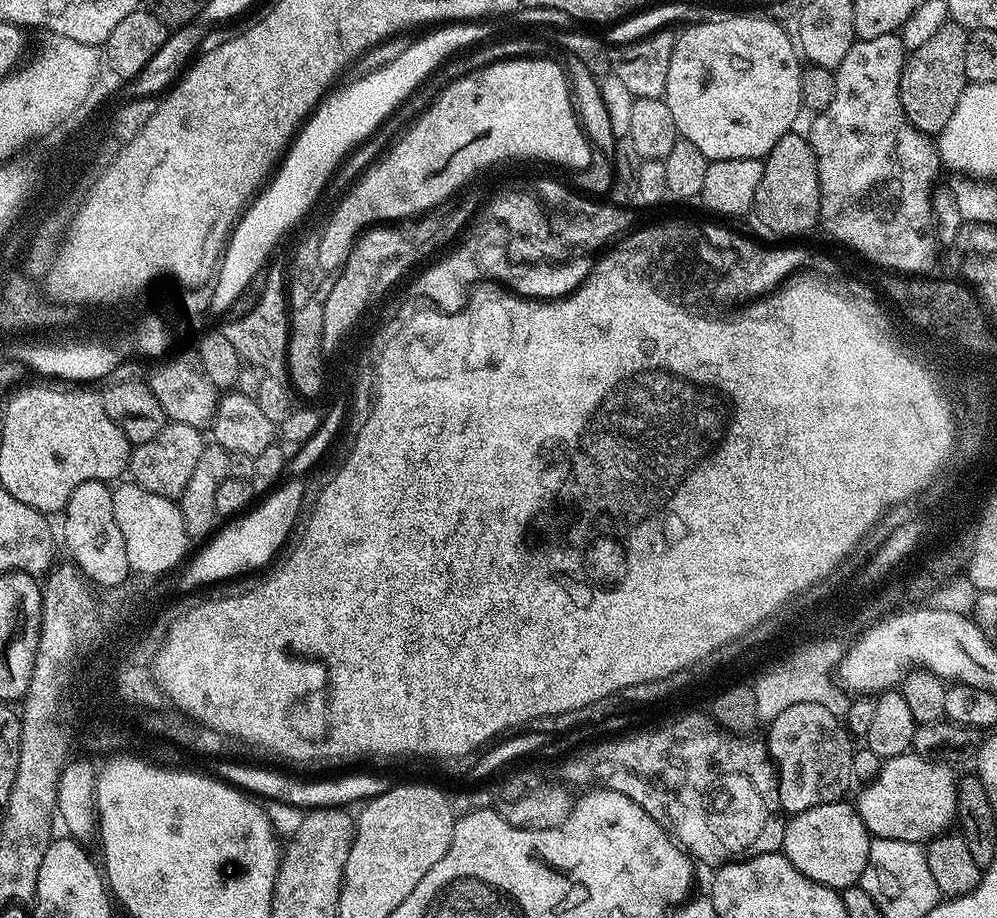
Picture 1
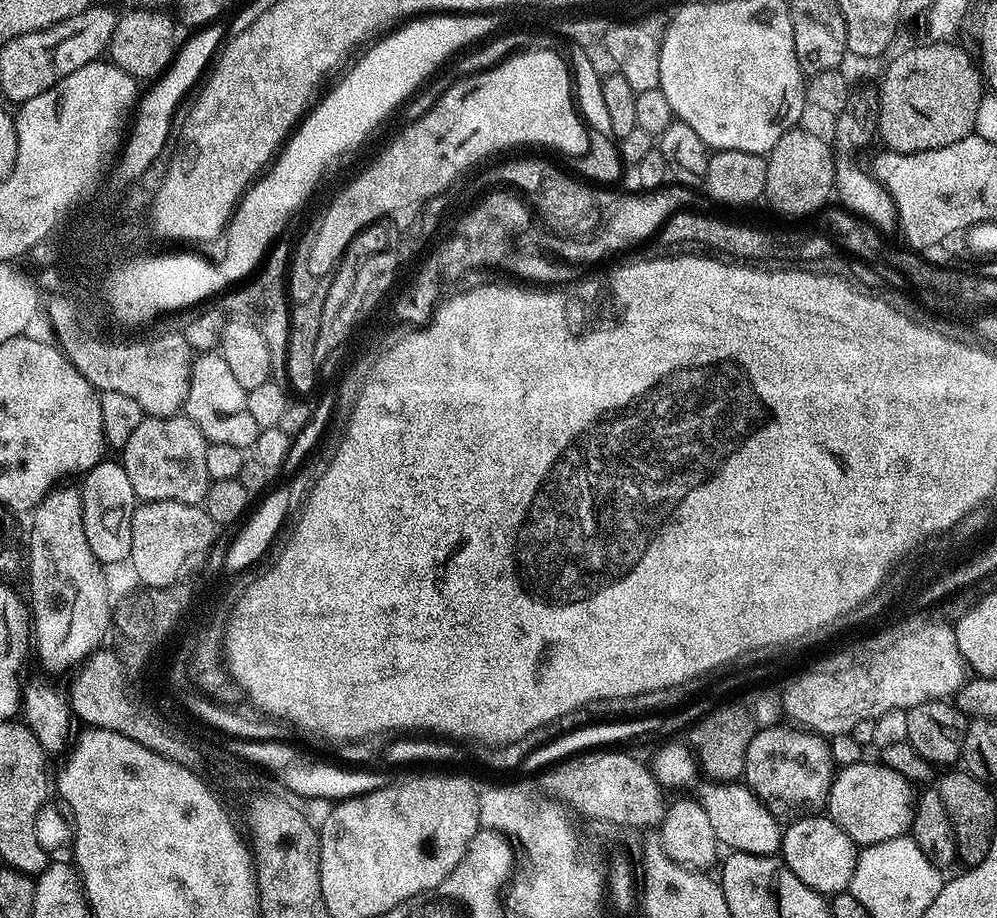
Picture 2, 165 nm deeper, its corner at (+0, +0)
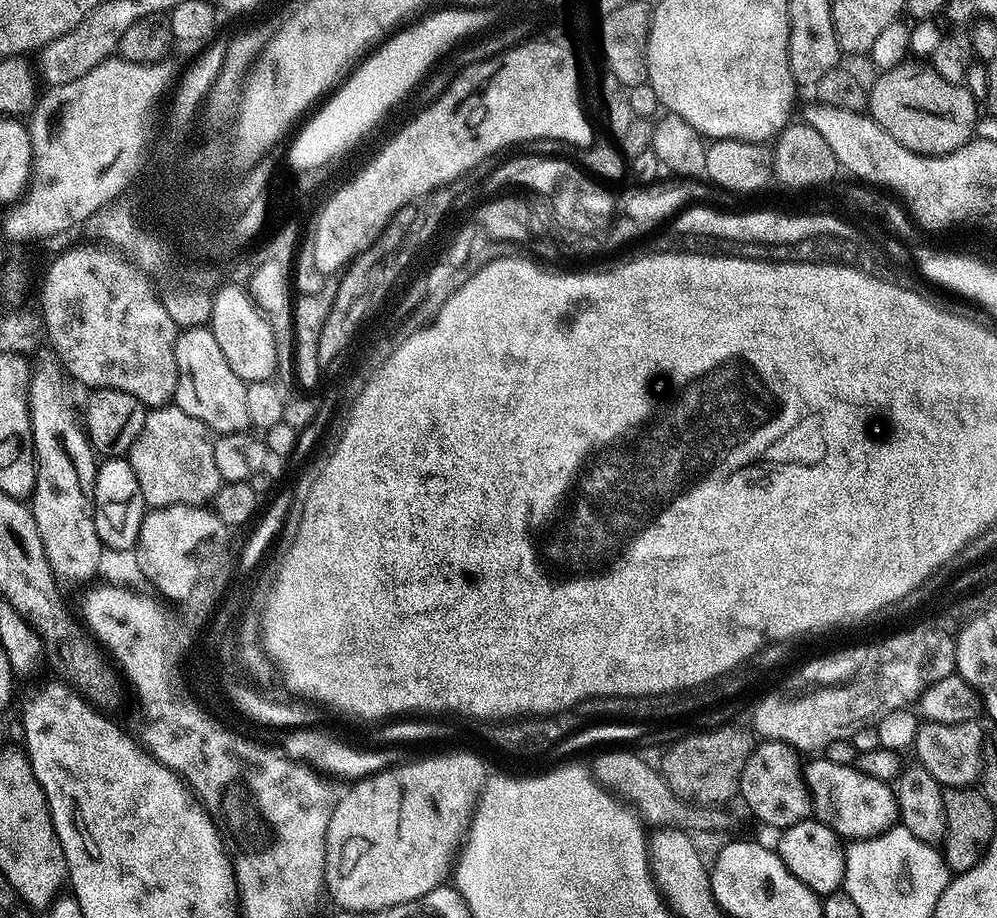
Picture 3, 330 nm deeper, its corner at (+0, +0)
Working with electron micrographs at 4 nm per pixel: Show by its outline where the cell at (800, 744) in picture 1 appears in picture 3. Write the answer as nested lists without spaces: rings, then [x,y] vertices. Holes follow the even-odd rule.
[[[760,740],[746,758],[746,766],[742,770],[739,799],[744,799],[744,804],[764,824],[769,824],[775,830],[783,830],[794,826],[798,822],[809,819],[812,816],[812,800],[808,797],[808,789],[804,785],[802,777],[802,760],[795,748],[788,744],[777,744],[775,740]]]

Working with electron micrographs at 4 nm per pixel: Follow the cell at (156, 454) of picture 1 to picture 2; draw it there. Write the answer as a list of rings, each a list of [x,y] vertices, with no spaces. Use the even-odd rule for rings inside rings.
[[[183,414],[144,419],[134,429],[134,434],[130,434],[122,450],[122,463],[130,478],[130,486],[134,486],[137,501],[169,500],[203,505],[210,483],[206,470],[208,445],[202,430]]]

